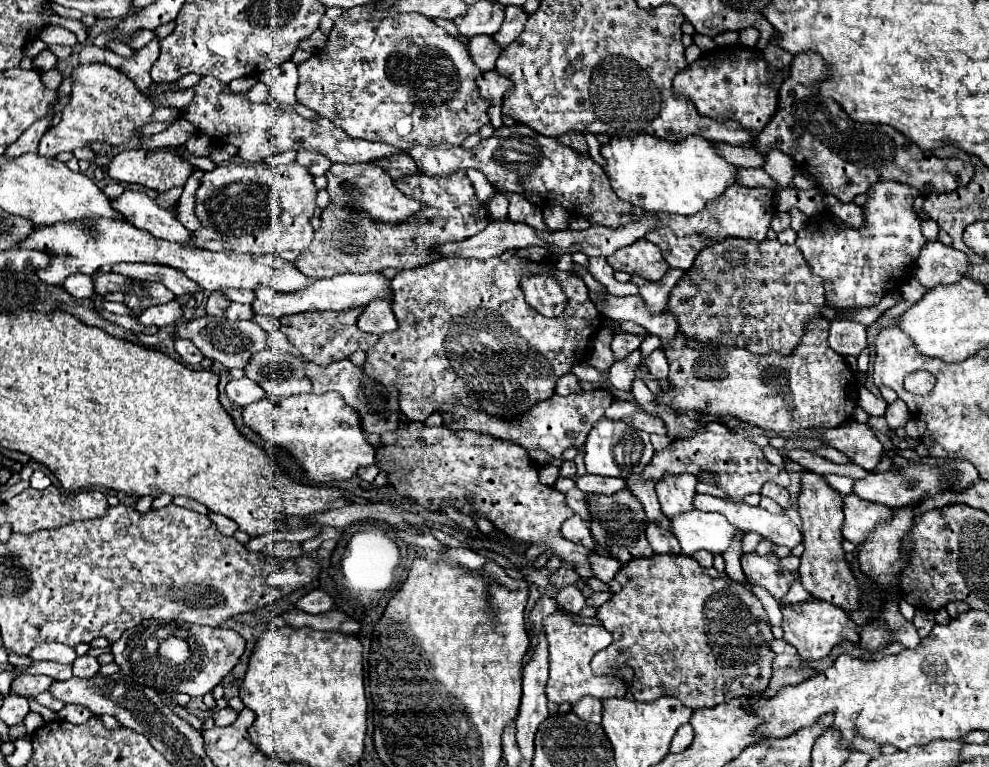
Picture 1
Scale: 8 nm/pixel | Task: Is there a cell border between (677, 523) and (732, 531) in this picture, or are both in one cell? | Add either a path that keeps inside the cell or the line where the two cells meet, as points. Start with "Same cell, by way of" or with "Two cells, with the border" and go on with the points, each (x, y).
Same cell, by way of (705, 531)

